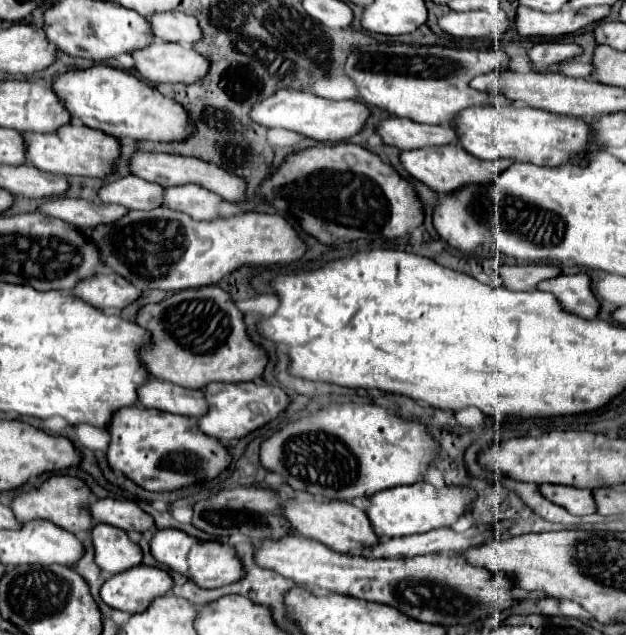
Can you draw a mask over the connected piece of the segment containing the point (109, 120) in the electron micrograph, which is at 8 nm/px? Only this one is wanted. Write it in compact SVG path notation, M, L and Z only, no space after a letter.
M109 65L71 69L53 75L51 87L75 123L99 129L111 137L131 137L135 141L177 141L189 133L187 111L177 101L163 97L153 85L145 85L127 71Z

